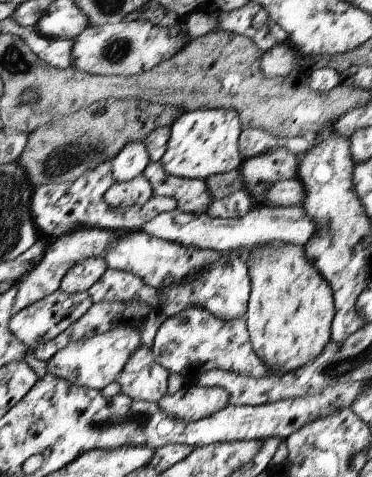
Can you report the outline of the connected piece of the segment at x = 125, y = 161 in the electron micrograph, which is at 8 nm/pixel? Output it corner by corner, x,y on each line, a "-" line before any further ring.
142,141
128,142
110,160
112,177
117,182
127,182
141,175
149,161

